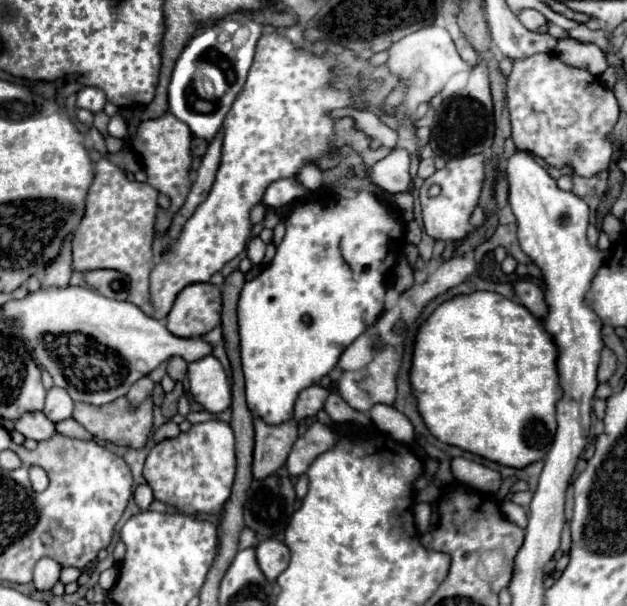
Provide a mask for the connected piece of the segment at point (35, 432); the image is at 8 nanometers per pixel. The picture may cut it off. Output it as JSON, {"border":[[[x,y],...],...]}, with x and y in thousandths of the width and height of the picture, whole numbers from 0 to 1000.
{"border":[[[54,678],[54,682],[35,685],[26,695],[26,711],[35,715],[41,724],[73,728],[83,718],[89,718],[89,701],[67,678]]]}

